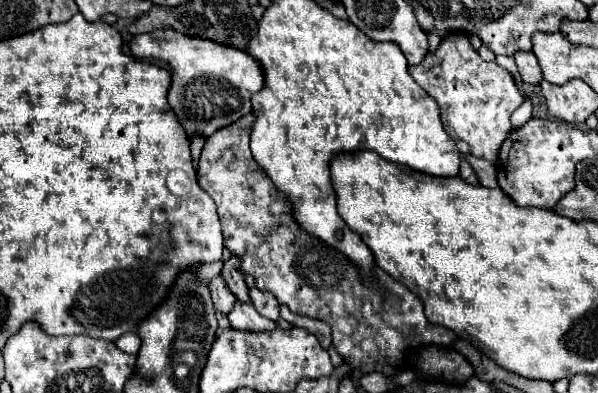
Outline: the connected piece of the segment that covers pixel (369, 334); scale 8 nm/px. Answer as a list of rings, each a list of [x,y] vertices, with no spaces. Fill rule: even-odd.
[[[250,112],[248,116],[236,120],[236,124],[230,124],[226,128],[220,128],[212,136],[206,138],[200,162],[198,162],[198,184],[202,190],[206,190],[212,200],[218,206],[218,216],[222,222],[222,234],[224,234],[224,246],[230,250],[232,256],[240,258],[240,270],[244,274],[250,274],[256,280],[256,286],[260,290],[268,290],[276,296],[280,304],[286,304],[292,314],[310,316],[316,320],[326,322],[332,328],[332,344],[336,352],[350,364],[352,370],[360,370],[362,374],[368,372],[382,372],[382,374],[396,374],[400,368],[406,370],[406,350],[420,348],[426,344],[436,346],[452,346],[456,340],[456,334],[444,326],[430,324],[422,312],[422,304],[416,294],[412,294],[402,284],[394,282],[384,270],[376,268],[376,278],[386,286],[390,294],[376,294],[370,292],[360,284],[356,268],[340,256],[334,248],[328,248],[320,240],[300,232],[296,222],[290,216],[290,204],[284,200],[282,192],[276,192],[272,180],[268,180],[266,172],[256,166],[252,154],[250,154],[250,130],[256,116]]]

